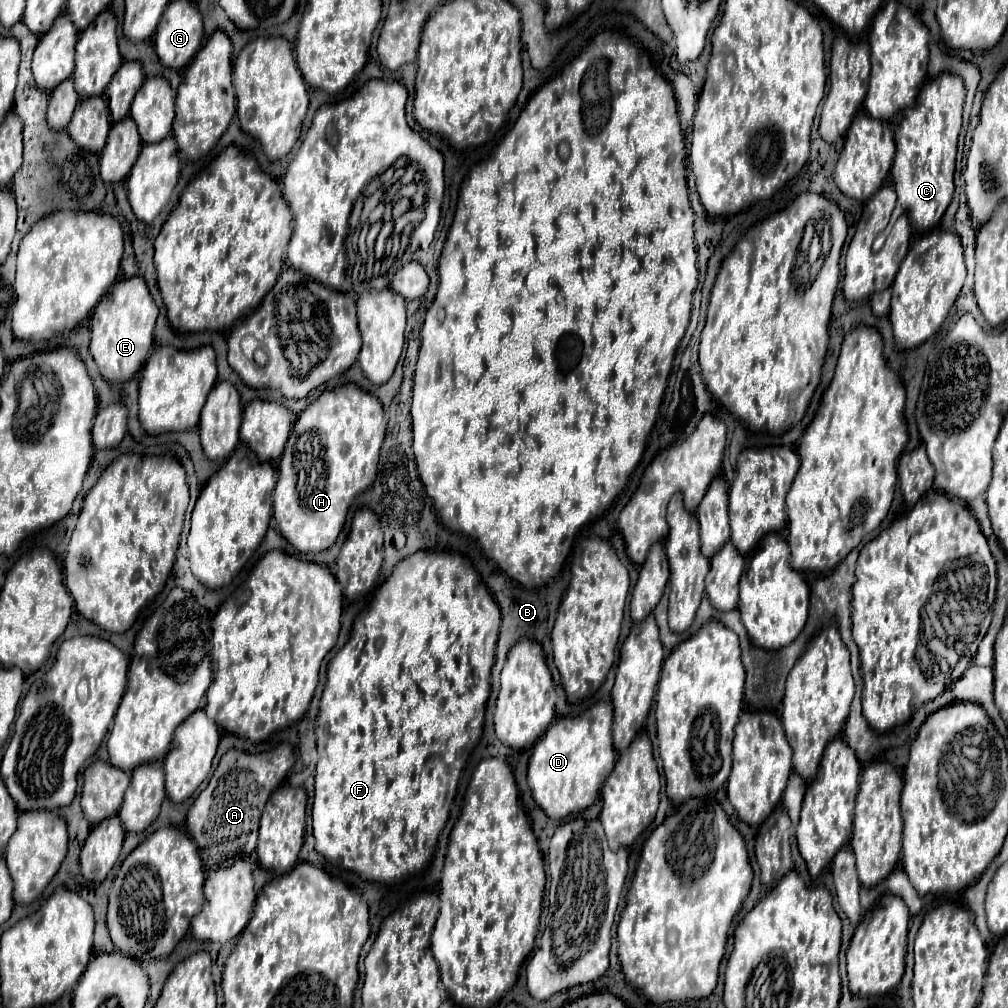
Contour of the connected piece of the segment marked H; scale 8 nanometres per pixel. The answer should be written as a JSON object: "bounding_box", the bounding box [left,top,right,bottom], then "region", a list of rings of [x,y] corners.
{"bounding_box":[274,384,386,552],"region":[[[346,384],[322,392],[298,418],[286,442],[278,466],[278,484],[274,488],[274,520],[276,530],[300,552],[328,550],[340,536],[352,500],[368,490],[376,480],[380,446],[384,442],[386,416],[380,400],[356,384]]]}

